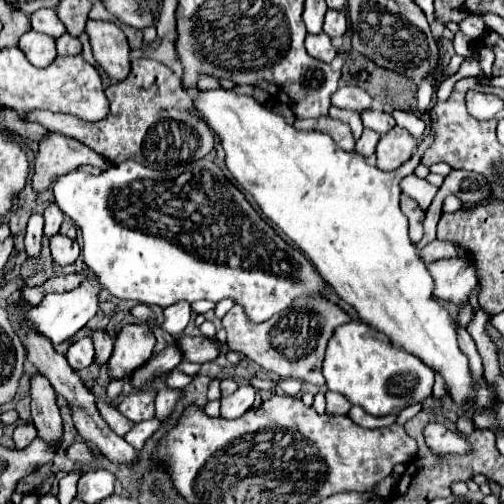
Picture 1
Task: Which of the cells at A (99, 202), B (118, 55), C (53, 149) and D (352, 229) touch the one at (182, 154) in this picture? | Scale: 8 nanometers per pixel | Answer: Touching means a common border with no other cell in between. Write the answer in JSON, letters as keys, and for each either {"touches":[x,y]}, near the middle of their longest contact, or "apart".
{"A":{"touches":[156,168]},"B":{"touches":[127,75]},"C":{"touches":[83,143]},"D":{"touches":[201,119]}}

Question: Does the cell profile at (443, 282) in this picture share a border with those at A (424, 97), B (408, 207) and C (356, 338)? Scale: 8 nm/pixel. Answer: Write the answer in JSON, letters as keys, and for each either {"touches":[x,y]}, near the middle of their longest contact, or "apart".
{"A":"apart","B":"apart","C":"apart"}

